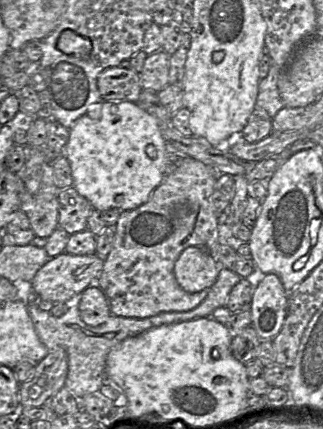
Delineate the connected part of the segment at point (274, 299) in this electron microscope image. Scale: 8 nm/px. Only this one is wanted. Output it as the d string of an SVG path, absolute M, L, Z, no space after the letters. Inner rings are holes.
M266 274L254 289L250 303L251 326L261 340L272 340L280 332L287 308L288 293L280 278Z

